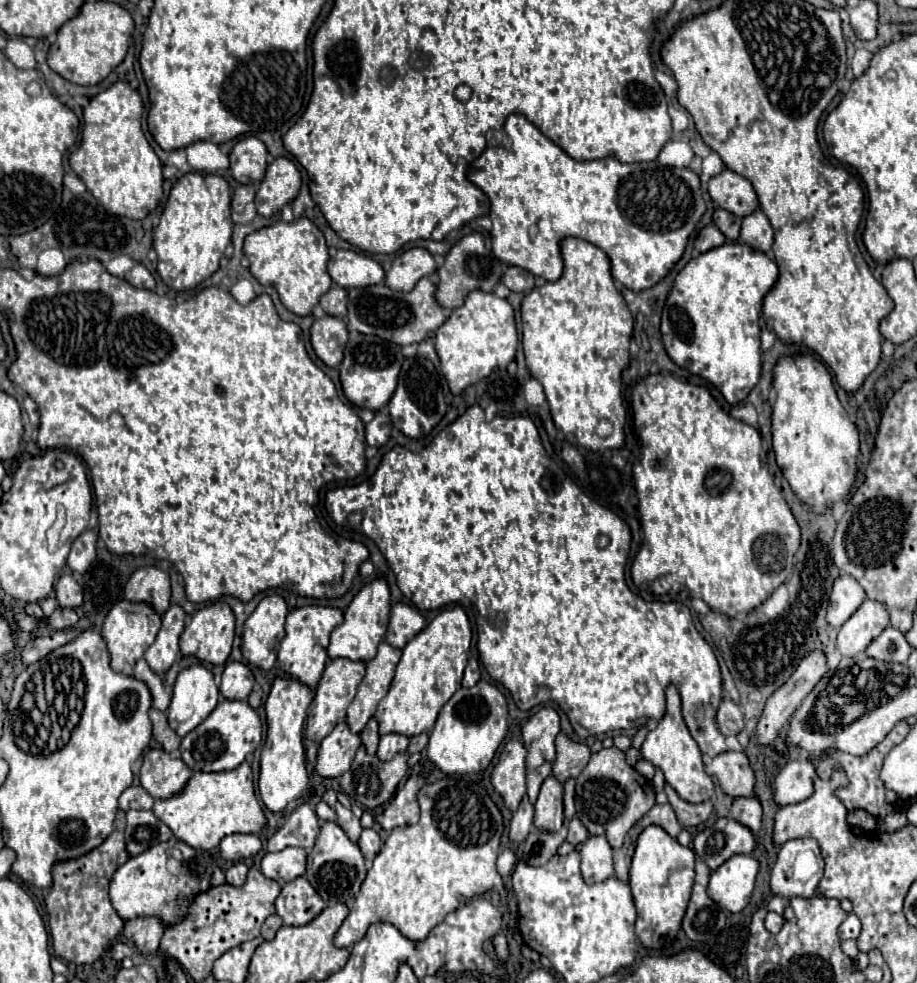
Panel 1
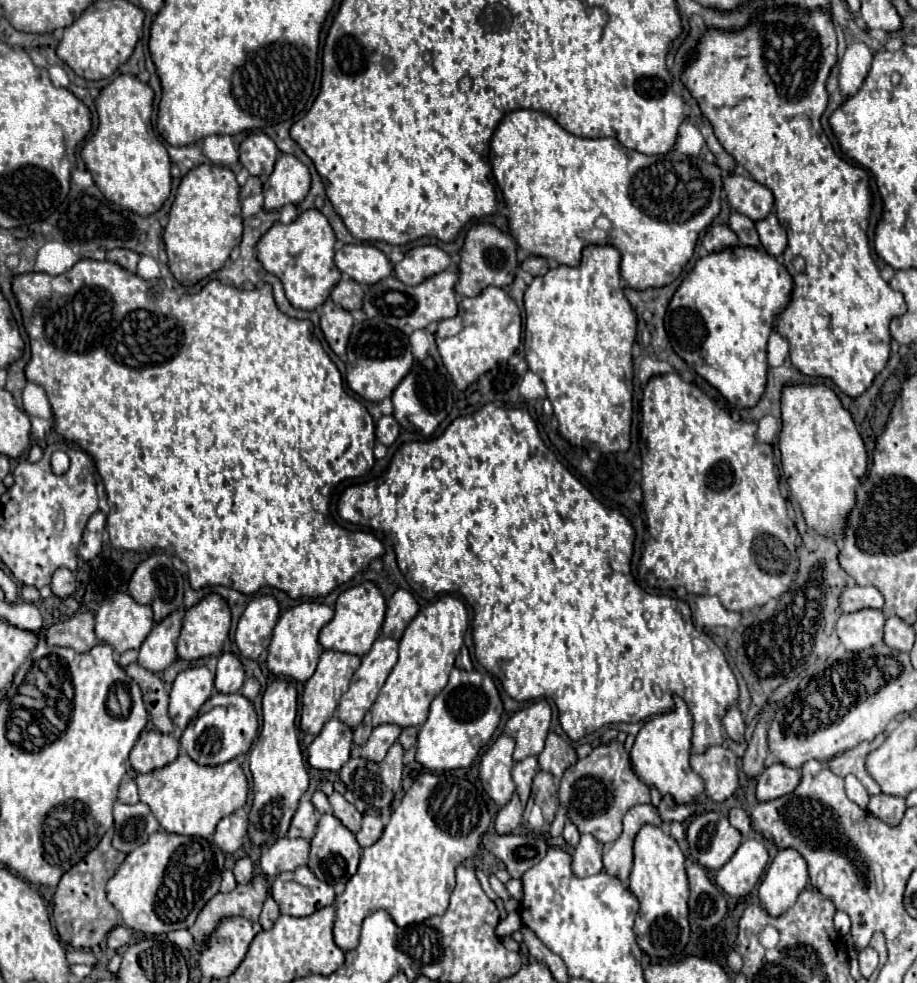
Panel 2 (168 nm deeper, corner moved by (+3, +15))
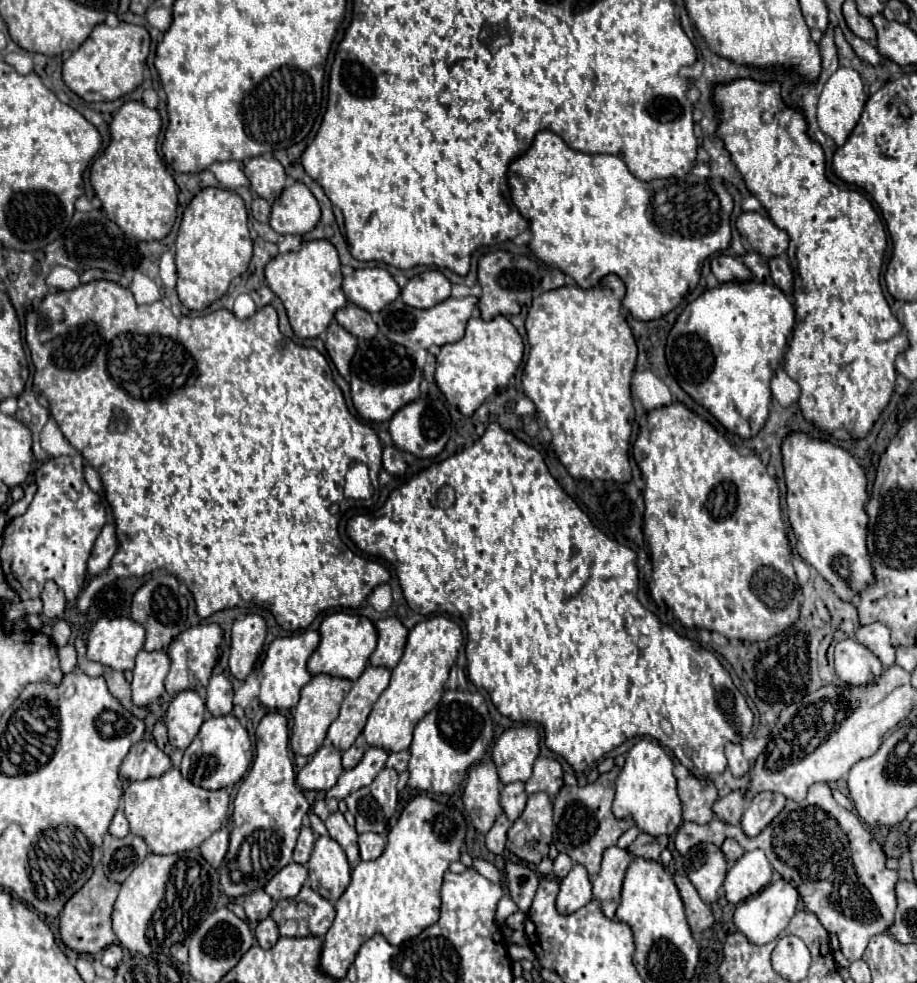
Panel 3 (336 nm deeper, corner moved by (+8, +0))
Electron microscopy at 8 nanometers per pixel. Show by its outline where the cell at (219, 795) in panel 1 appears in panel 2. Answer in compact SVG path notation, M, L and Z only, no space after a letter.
M180 752L180 756L172 764L160 770L138 774L136 784L140 800L150 806L160 826L166 832L186 836L210 836L224 816L234 814L248 800L248 780L238 760L230 760L220 766L202 766L196 764L186 752Z

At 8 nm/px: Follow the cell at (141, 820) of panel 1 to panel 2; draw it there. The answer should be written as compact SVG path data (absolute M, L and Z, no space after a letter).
M120 800L114 804L114 826L116 826L116 832L114 832L112 844L116 850L120 850L124 854L132 852L132 848L138 848L140 844L144 844L144 840L148 840L150 834L160 830L160 822L156 820L156 816L152 814L152 810L146 804L142 804L142 802L124 804Z

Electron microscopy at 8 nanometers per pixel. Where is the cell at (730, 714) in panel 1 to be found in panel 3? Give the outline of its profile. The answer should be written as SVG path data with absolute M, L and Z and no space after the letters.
M729 743L729 745L725 747L725 755L727 755L729 771L733 773L733 777L743 777L743 775L749 771L749 763L747 763L747 759L745 759L743 753L741 753L741 745Z

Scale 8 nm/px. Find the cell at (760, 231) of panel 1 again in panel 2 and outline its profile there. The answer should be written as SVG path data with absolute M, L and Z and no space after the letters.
M768 214L766 218L756 222L756 230L760 236L760 244L762 248L770 254L770 256L780 256L786 248L786 232L780 226L780 222L776 220L774 214Z

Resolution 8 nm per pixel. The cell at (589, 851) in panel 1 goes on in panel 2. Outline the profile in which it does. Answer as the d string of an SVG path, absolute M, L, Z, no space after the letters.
M582 834L580 842L574 850L572 856L572 870L576 876L592 876L596 872L602 872L604 864L602 864L602 846L600 842L592 836L592 834Z

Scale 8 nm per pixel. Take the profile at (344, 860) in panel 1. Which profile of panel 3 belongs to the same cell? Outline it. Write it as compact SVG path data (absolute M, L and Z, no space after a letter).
M319 837L315 841L307 869L311 889L329 901L337 901L351 881L345 851L331 837Z

